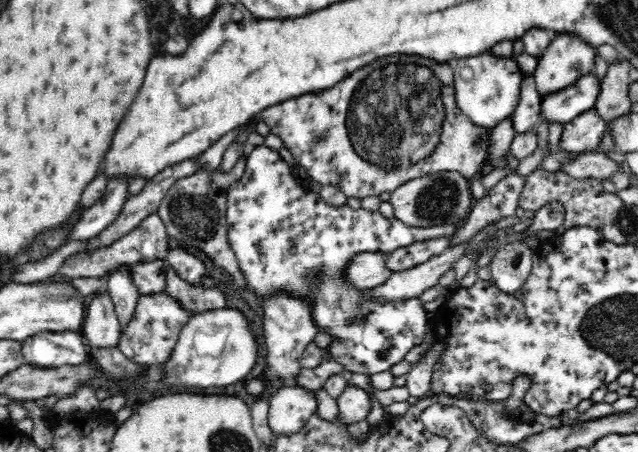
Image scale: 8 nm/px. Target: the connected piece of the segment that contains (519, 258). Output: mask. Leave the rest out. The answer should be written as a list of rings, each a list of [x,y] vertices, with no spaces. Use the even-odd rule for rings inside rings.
[[[519,240],[507,242],[494,252],[490,260],[493,286],[503,294],[515,294],[521,290],[531,274],[532,251]]]

